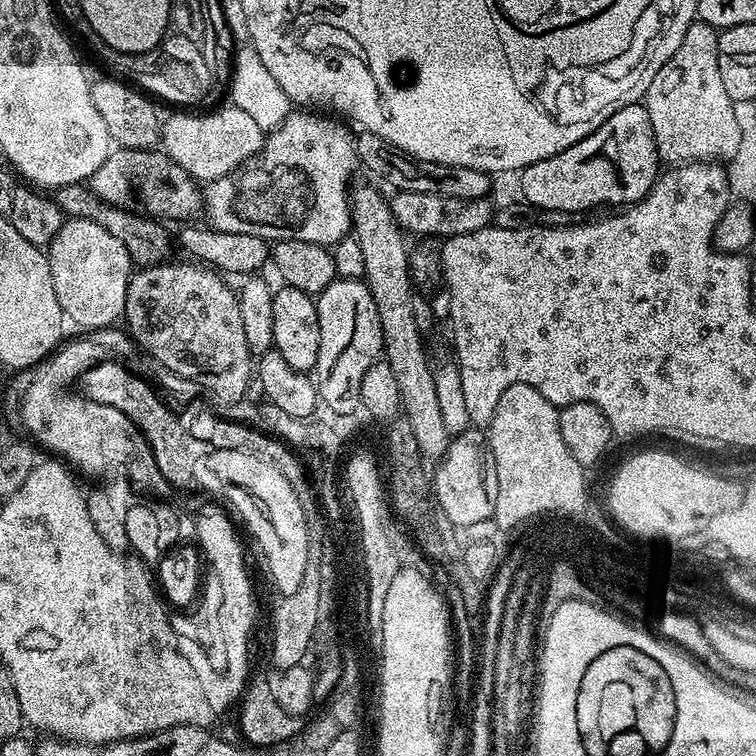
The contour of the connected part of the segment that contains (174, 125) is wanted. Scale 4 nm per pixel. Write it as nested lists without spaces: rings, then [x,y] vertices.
[[[233,106],[208,112],[205,116],[187,116],[180,112],[163,121],[159,147],[164,155],[182,166],[198,182],[211,182],[246,163],[264,144],[266,132],[245,111]]]

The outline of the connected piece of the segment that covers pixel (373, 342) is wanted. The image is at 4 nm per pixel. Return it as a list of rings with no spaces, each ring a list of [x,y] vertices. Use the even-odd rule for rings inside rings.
[[[337,279],[315,297],[318,310],[318,362],[314,369],[316,394],[321,405],[350,415],[360,408],[362,378],[384,351],[382,322],[374,298],[363,279]]]

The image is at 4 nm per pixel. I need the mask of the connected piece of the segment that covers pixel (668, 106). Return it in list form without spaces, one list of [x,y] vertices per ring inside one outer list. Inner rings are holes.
[[[693,20],[686,34],[682,34],[682,42],[662,66],[662,70],[654,74],[654,82],[650,82],[642,97],[644,108],[650,114],[650,126],[654,126],[656,149],[665,165],[728,162],[738,151],[740,130],[734,116],[733,100],[730,94],[726,94],[726,86],[722,86],[722,74],[718,70],[719,37],[720,32],[705,20]]]

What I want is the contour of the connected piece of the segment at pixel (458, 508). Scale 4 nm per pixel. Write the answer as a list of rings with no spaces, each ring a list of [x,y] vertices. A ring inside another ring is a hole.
[[[470,426],[465,432],[455,433],[451,437],[448,449],[439,459],[435,468],[436,473],[433,471],[430,476],[432,491],[437,504],[440,505],[441,510],[445,512],[453,526],[465,530],[474,522],[495,517],[496,503],[498,502],[498,470],[494,466],[492,447],[489,446],[487,435],[481,429]]]

